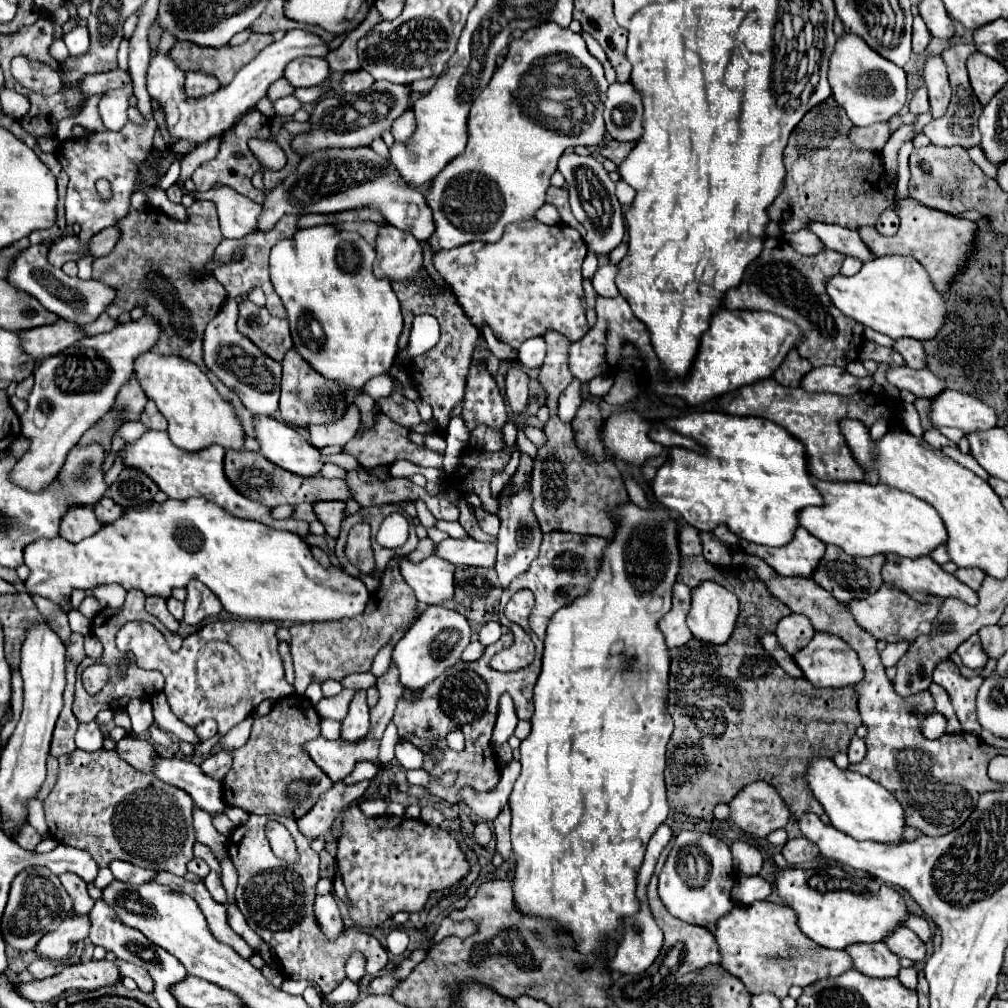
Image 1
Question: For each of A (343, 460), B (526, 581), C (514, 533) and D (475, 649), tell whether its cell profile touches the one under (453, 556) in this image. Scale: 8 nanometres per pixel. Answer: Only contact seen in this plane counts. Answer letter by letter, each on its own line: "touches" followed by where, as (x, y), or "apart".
A: apart
B: apart
C: touches (496, 554)
D: apart

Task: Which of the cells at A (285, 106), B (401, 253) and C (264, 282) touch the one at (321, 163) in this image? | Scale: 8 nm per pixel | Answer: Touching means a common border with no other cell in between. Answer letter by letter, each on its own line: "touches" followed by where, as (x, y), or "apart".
A: apart
B: touches (403, 230)
C: touches (279, 219)

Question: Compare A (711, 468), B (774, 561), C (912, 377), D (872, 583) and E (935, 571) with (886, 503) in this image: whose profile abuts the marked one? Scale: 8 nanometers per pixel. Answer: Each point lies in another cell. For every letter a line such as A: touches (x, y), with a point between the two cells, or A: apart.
A: touches (811, 505)
B: touches (812, 534)
C: apart
D: touches (853, 555)
E: touches (906, 556)

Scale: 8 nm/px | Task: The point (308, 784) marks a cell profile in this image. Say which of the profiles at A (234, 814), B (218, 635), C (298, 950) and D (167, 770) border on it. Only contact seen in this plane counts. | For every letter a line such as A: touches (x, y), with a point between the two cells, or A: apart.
A: touches (239, 807)
B: touches (285, 697)
C: touches (261, 814)
D: touches (222, 794)

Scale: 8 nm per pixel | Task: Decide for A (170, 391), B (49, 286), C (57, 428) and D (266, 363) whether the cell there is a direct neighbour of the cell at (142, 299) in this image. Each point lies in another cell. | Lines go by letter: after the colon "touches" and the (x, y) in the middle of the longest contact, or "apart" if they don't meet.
A: touches (194, 363)
B: touches (109, 286)
C: touches (159, 328)
D: touches (202, 346)

